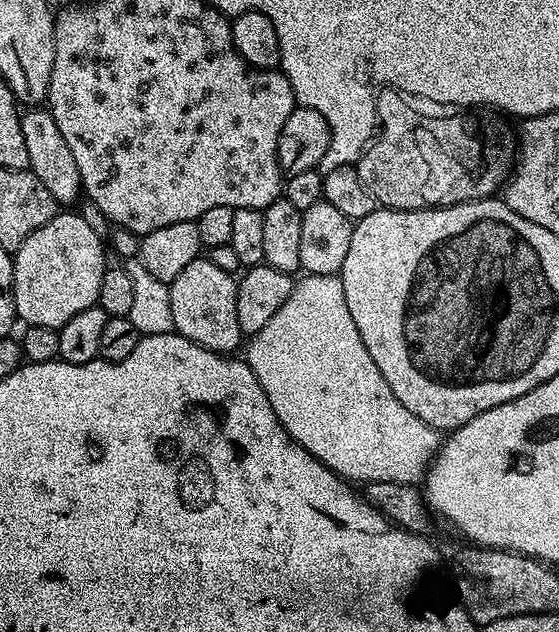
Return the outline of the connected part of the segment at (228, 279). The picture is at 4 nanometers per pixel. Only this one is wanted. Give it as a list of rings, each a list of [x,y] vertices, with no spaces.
[[[210,258],[189,262],[177,278],[170,282],[172,322],[174,331],[189,338],[202,348],[224,354],[234,353],[239,343],[245,340],[245,333],[237,322],[237,290],[239,285],[232,273],[213,266]]]

